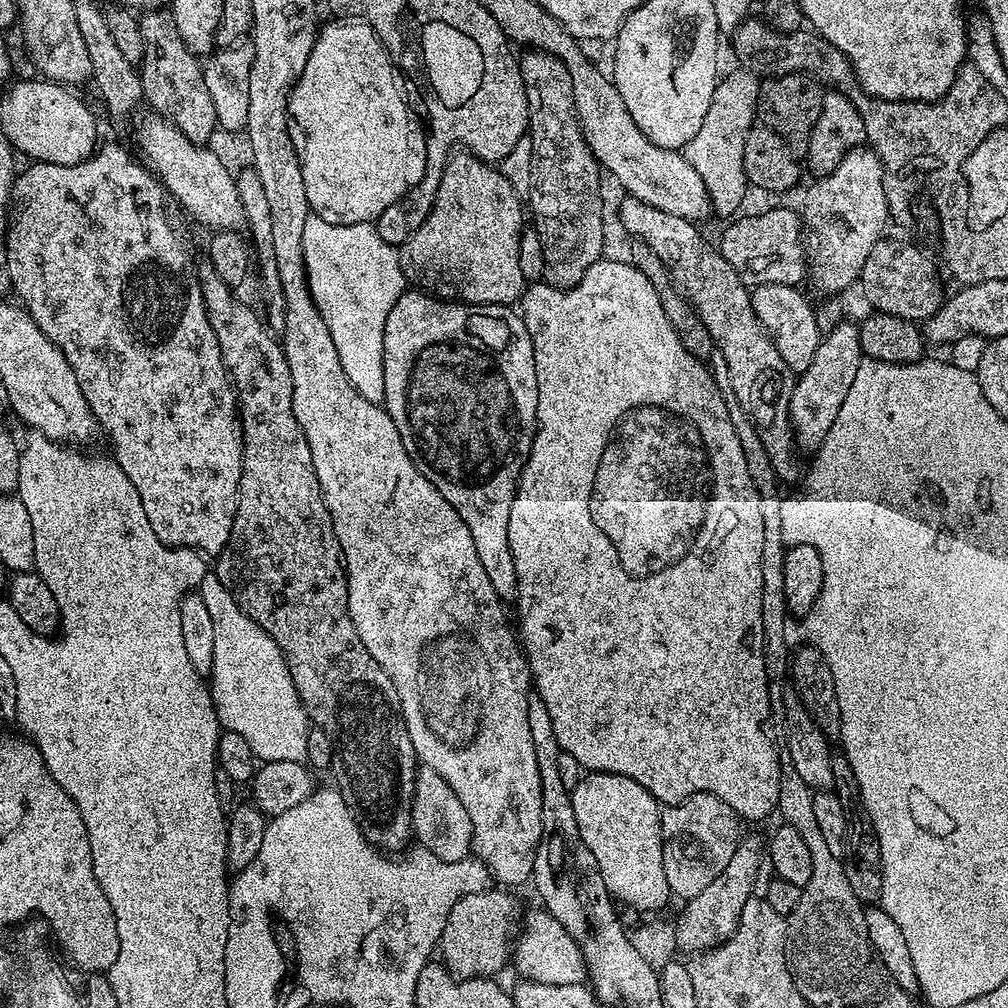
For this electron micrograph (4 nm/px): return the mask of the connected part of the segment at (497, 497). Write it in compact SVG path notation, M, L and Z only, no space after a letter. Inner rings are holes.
M423 290L401 292L398 302L394 302L394 310L390 310L390 318L386 320L384 327L382 407L390 414L394 426L398 426L398 434L402 434L402 446L406 446L406 454L410 454L416 469L426 474L426 478L435 486L438 494L442 494L442 498L446 498L446 502L450 502L450 506L458 510L462 522L466 522L470 530L470 538L474 538L474 550L478 550L478 558L482 558L482 566L486 570L486 575L490 577L490 583L494 586L494 594L498 594L502 602L515 601L518 574L514 570L514 554L510 554L508 541L510 506L514 506L516 487L520 484L520 475L524 464L528 461L532 440L536 437L536 415L538 414L538 374L534 362L534 346L530 342L530 334L524 325L523 315L503 304L461 304L439 299Z

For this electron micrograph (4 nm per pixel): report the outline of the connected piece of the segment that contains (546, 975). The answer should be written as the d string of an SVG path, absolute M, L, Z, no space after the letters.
M546 910L532 912L524 920L524 929L514 940L514 964L521 972L524 980L532 980L535 984L549 984L550 986L570 986L584 984L588 975L588 968L584 964L584 955L566 934L562 922L555 920Z

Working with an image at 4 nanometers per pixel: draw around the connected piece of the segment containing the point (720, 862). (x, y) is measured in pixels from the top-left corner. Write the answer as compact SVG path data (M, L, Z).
M699 792L680 804L673 804L661 811L662 818L662 870L666 870L668 891L680 902L694 899L734 858L734 850L742 839L742 821L736 811L722 798Z

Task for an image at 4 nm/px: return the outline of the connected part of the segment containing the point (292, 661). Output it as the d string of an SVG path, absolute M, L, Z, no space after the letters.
M204 258L196 264L196 276L200 279L202 298L206 302L206 312L210 318L210 326L214 326L214 334L218 338L218 350L222 350L222 362L228 367L228 374L232 377L232 386L236 389L236 403L240 413L240 429L244 435L244 449L242 450L242 474L240 475L240 497L236 503L234 514L234 526L228 539L228 545L223 552L219 553L214 560L214 574L230 590L230 594L236 597L240 603L240 609L254 622L258 622L274 638L274 642L284 652L284 660L288 663L290 678L300 695L302 706L308 711L308 719L315 727L326 730L326 734L332 743L332 767L331 775L336 775L335 787L342 794L346 806L352 812L353 817L360 824L360 835L368 839L369 844L388 854L396 854L409 847L413 839L412 832L412 795L416 789L416 773L418 761L416 751L410 742L408 727L404 721L404 715L400 713L400 699L398 690L394 690L394 682L370 658L370 650L362 646L362 638L358 638L358 630L354 630L354 622L348 613L348 572L344 569L344 555L340 549L338 538L334 534L334 526L330 514L326 510L326 502L320 493L318 478L314 470L314 462L310 458L310 442L306 442L306 434L302 434L302 426L298 426L298 418L294 418L294 406L292 395L294 386L290 378L290 366L284 361L284 349L270 333L264 329L260 316L244 300L235 296L233 289L222 278L218 278L218 270L208 259Z

